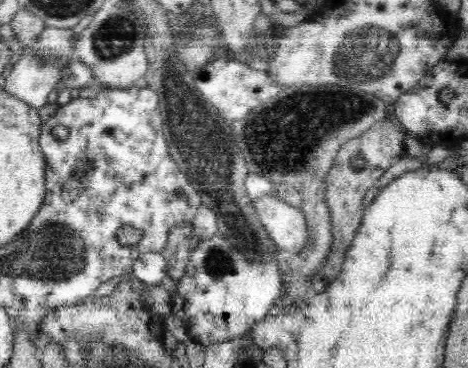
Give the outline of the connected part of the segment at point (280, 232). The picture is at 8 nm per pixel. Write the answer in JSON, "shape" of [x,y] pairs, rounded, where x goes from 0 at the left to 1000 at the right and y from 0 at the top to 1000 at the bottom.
{"shape":[[[562,530],[541,552],[558,609],[609,696],[643,688],[660,660],[652,587],[639,565],[624,563],[590,530]]]}

